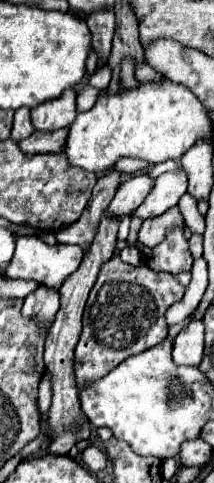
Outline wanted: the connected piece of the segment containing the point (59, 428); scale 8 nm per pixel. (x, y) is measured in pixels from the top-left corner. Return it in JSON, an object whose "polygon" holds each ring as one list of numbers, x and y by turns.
{"polygon":[[104,215,98,227,98,233,94,237,94,243,90,251,84,255,82,265,78,271,74,271,68,281,60,287,60,311,56,313,56,319,48,331,46,337,46,349,44,349,44,363,46,371,52,377,52,405,50,405,50,425,54,431,52,445,48,447,52,455,68,455,68,451,78,443,90,437,90,421,84,417,80,411,80,399,78,399,78,387,76,387,76,377,74,377,74,349,82,333,82,311,84,303,88,299,88,293,92,285,96,283,100,267,112,257,114,245,116,245,116,233,118,233,118,221,108,221]]}

